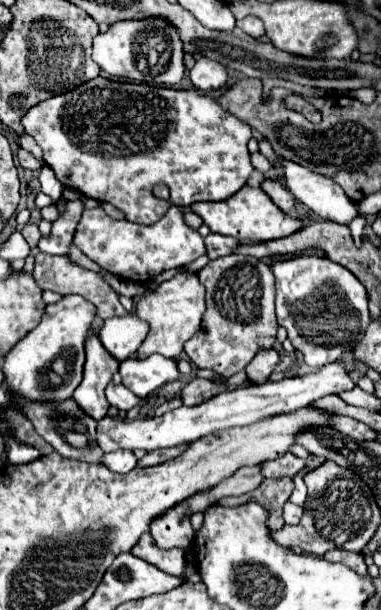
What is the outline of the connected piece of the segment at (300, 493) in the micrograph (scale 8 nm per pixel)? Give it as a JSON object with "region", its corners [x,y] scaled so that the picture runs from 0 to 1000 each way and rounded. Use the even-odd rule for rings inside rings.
{"region":[[[793,777],[772,784],[772,793],[777,793],[777,800],[772,800],[766,813],[761,813],[761,823],[793,830],[798,820],[803,820],[803,797],[798,797],[798,787],[793,787]]]}

